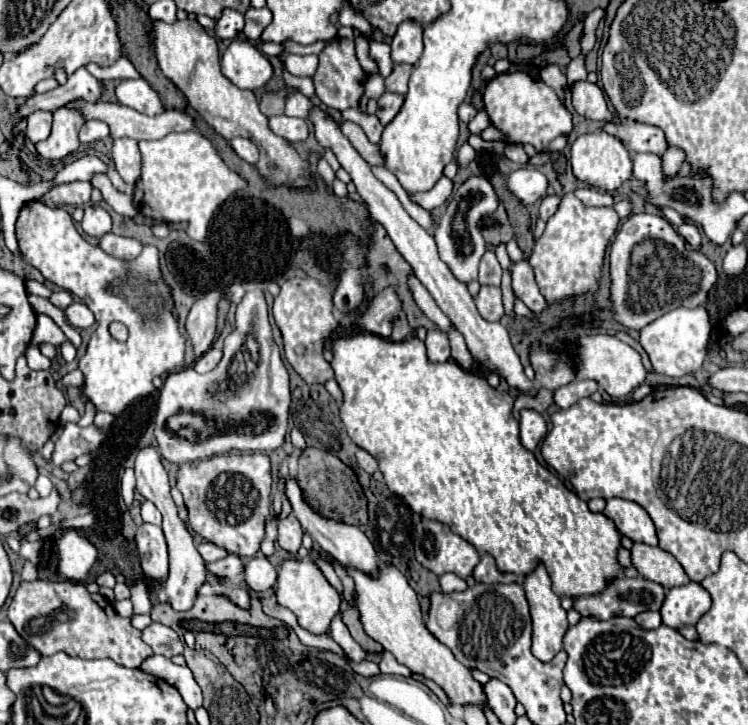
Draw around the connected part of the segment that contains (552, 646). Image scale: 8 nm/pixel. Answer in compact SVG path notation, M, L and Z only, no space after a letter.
M538 566L530 576L526 576L524 582L524 590L526 590L526 598L530 604L530 614L532 614L532 626L534 626L534 634L532 634L532 654L540 660L540 662L550 662L560 650L562 650L562 636L568 630L568 620L566 620L566 610L560 606L560 596L556 596L552 592L552 582L548 572Z

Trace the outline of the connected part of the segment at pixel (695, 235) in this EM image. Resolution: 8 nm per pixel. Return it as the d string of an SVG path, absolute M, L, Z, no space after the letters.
M680 224L676 230L678 230L678 234L680 234L694 250L700 246L700 232L698 232L696 226L692 226L692 224Z

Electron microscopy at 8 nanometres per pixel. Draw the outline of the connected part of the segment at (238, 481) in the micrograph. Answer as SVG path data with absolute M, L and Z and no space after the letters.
M262 452L226 454L182 464L178 472L178 490L188 508L188 524L204 540L236 554L252 558L260 550L264 524L270 516L270 458Z

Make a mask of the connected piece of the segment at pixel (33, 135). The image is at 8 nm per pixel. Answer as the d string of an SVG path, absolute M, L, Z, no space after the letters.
M34 112L28 116L28 128L26 128L26 136L30 142L40 142L46 140L50 136L50 126L52 126L52 112Z

